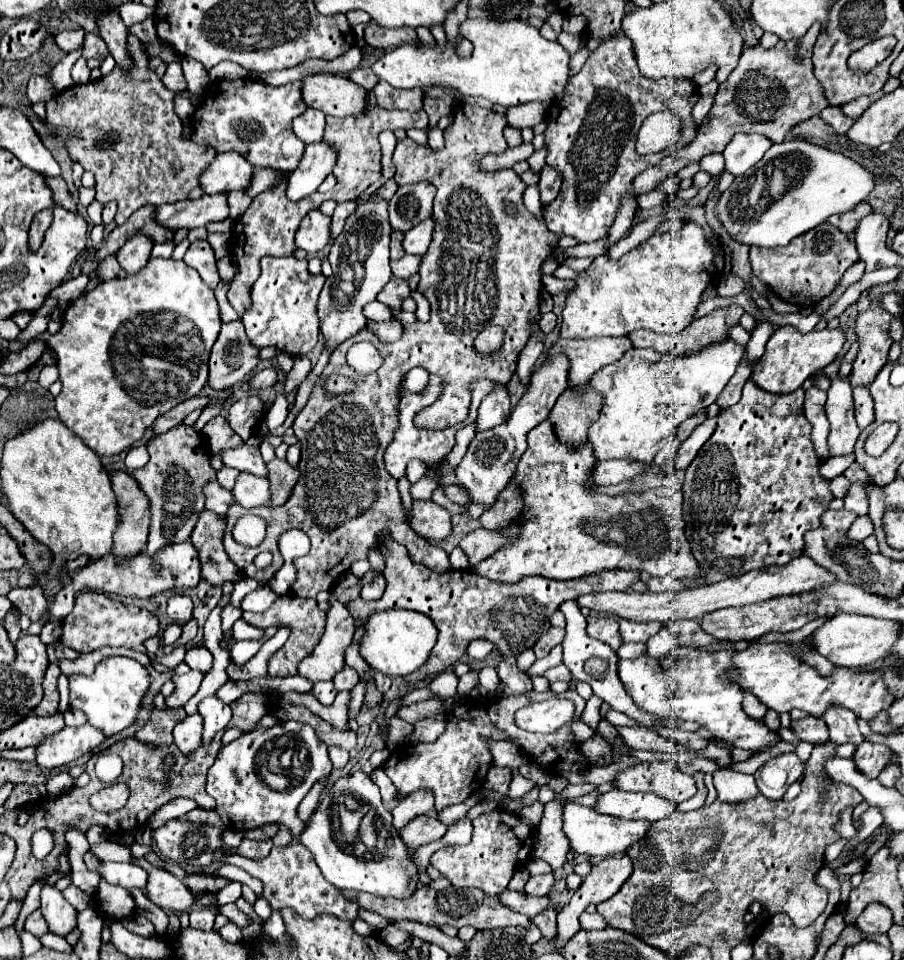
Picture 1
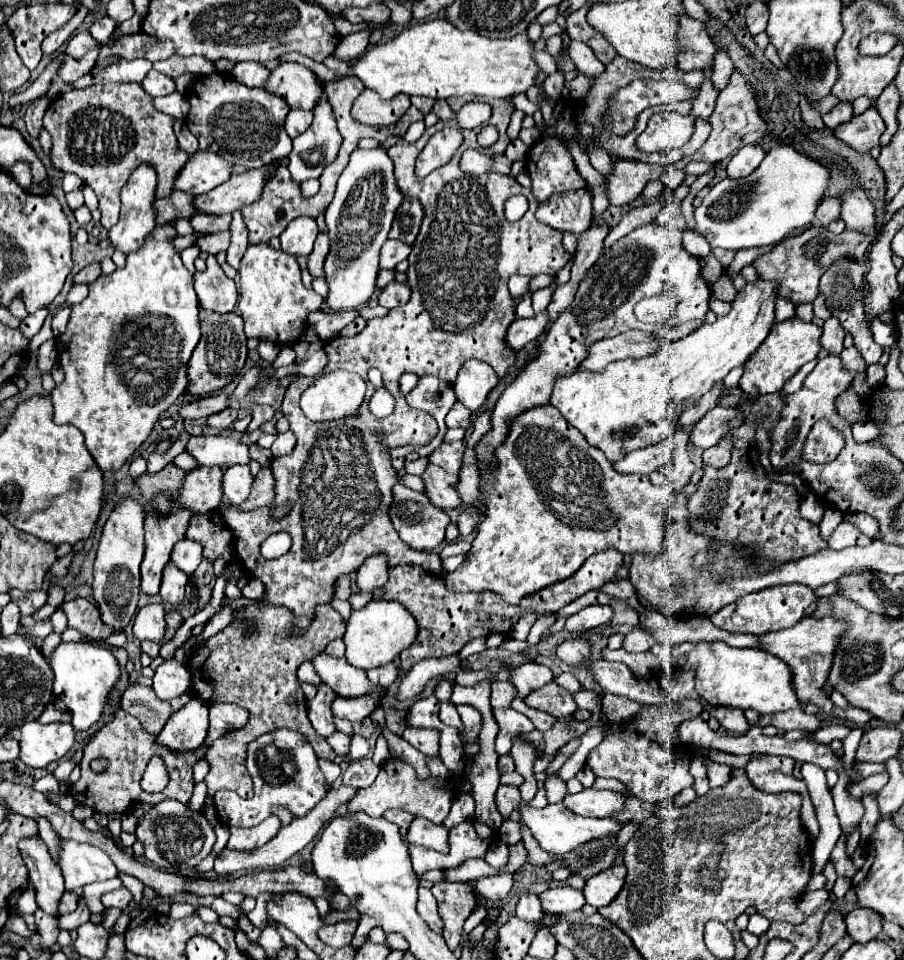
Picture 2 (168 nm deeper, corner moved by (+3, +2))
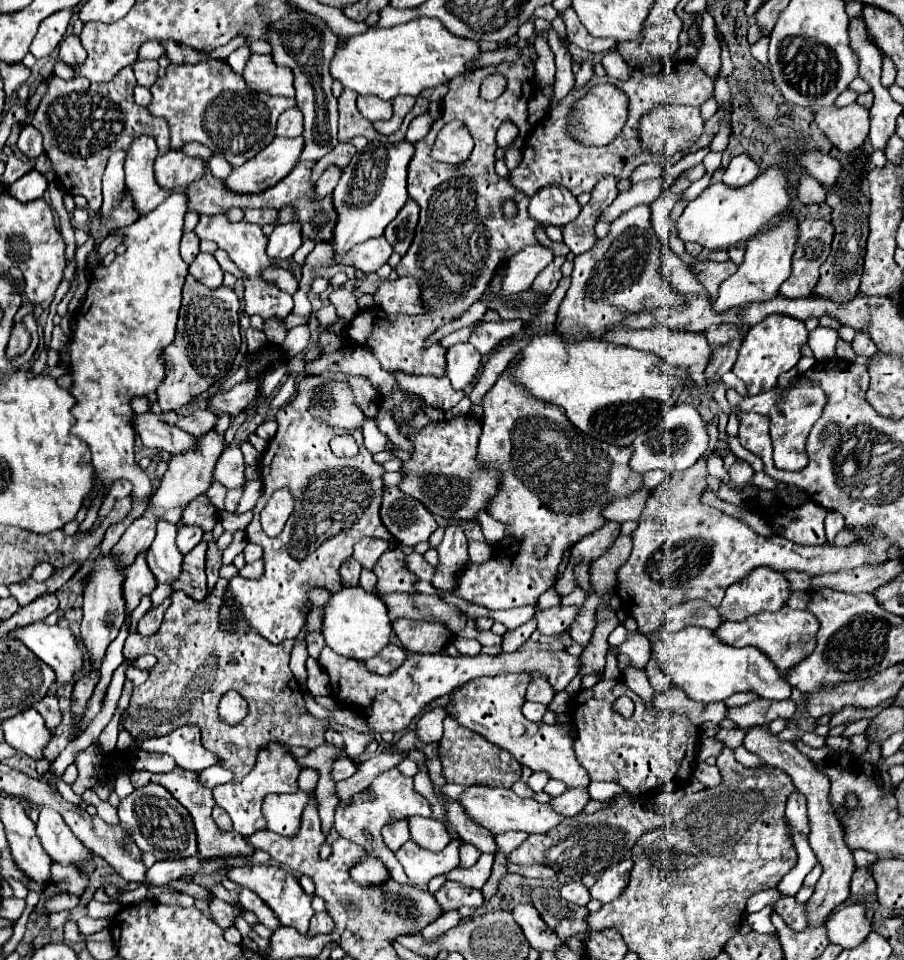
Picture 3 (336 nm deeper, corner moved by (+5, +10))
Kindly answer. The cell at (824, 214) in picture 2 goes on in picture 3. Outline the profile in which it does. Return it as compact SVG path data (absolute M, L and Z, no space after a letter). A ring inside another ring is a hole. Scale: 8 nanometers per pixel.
M801 176L797 184L797 198L803 204L821 204L825 200L825 190L811 176Z

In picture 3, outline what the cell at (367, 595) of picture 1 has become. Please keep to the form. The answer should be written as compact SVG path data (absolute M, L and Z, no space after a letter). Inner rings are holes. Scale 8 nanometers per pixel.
M361 538L361 542L357 542L353 546L353 558L359 560L359 564L363 568L371 570L375 566L375 562L379 560L379 556L389 550L389 546L391 544L381 538Z

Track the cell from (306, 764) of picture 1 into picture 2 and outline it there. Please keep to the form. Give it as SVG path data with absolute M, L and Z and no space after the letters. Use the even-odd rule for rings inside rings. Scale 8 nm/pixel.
M279 728L263 734L261 738L255 738L255 742L247 746L247 762L245 762L249 776L253 778L255 796L251 800L243 800L239 794L231 790L215 792L213 800L219 820L225 826L251 828L269 818L273 808L287 808L289 812L293 812L293 818L303 818L303 814L311 812L311 806L317 806L319 798L323 798L323 794L327 794L329 790L317 762L319 758L315 750L307 742L307 738L303 738L303 734L299 734L297 730ZM269 748L279 748L279 756L275 756L273 750L269 754L267 752ZM285 754L291 754L291 760L283 760Z

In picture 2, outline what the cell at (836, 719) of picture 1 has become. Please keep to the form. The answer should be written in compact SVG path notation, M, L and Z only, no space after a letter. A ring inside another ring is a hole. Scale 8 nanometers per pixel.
M807 616L787 630L779 630L779 632L761 636L761 650L775 654L777 658L781 658L783 662L789 664L789 668L793 670L793 688L795 688L799 700L805 704L817 706L819 708L817 716L821 720L835 718L835 714L833 714L835 704L831 702L827 690L821 690L821 688L827 682L827 674L829 674L831 662L835 658L835 646L839 646L839 638L843 636L843 630L847 630L847 622L839 622L837 618L815 620L815 618Z

